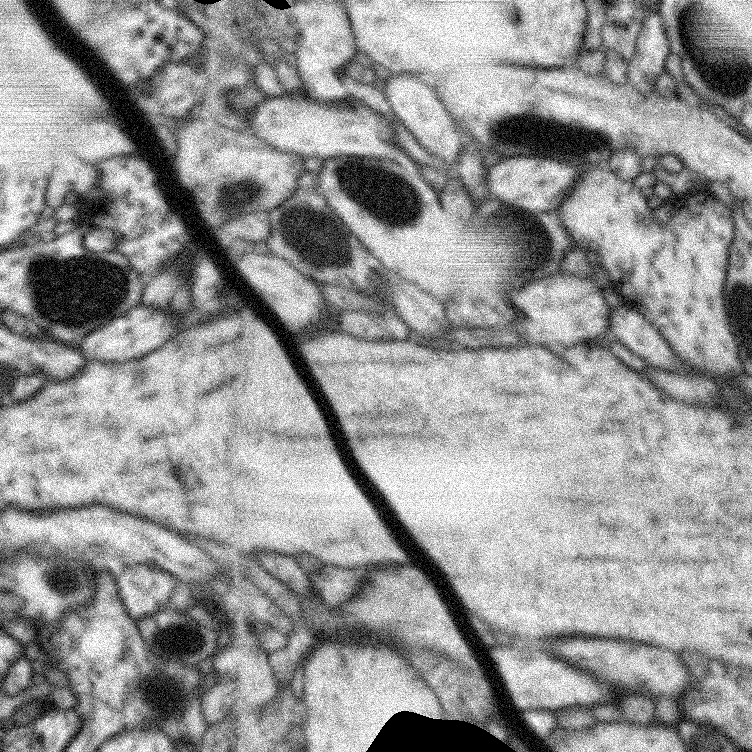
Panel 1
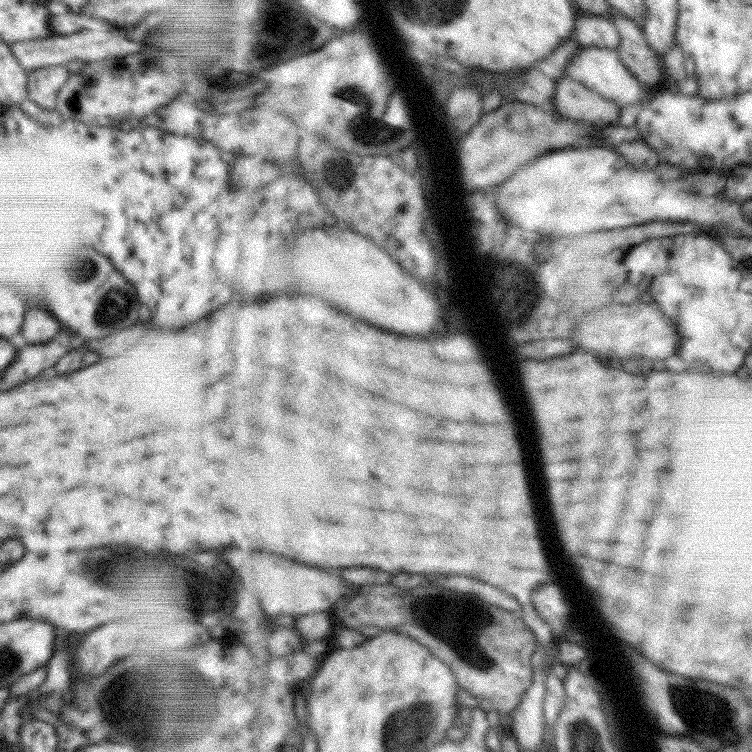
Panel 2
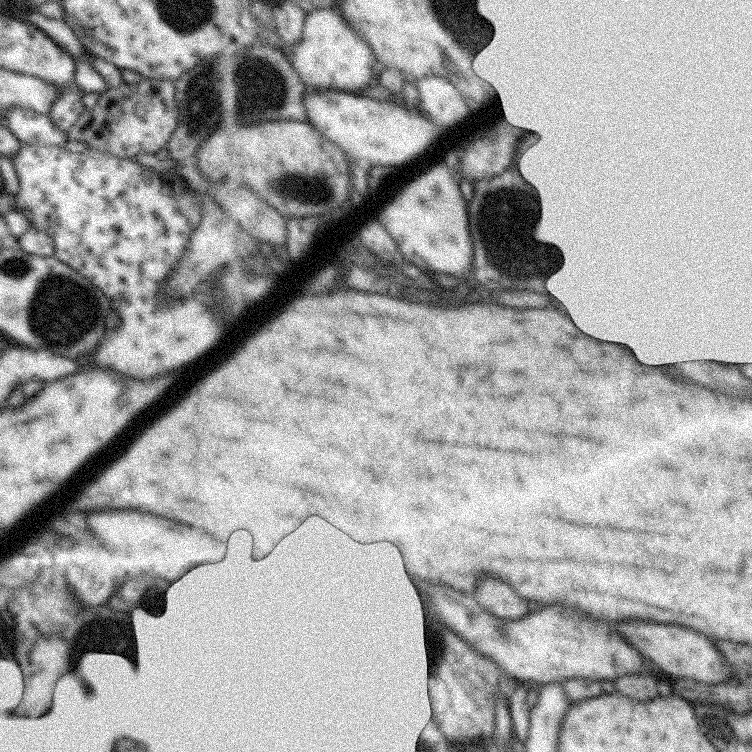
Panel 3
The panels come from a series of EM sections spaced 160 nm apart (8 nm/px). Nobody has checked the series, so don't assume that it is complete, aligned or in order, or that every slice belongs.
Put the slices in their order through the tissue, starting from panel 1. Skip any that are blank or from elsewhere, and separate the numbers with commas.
1, 3, 2

